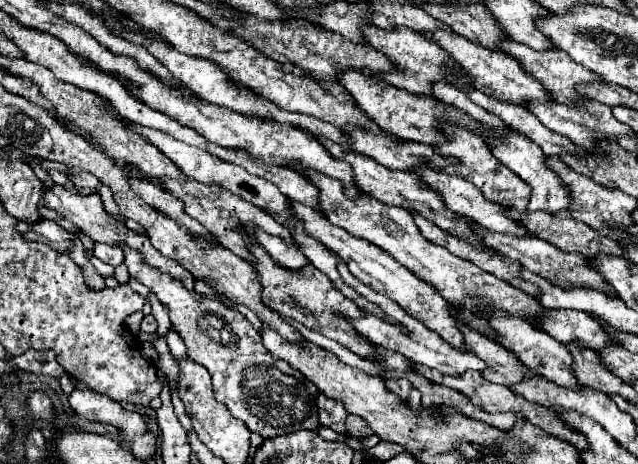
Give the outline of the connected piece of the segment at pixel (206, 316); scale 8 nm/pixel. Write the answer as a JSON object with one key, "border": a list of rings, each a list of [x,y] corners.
{"border":[[[128,245],[120,247],[124,249],[124,265],[128,267],[130,277],[146,285],[168,309],[172,327],[182,337],[188,357],[210,371],[216,399],[224,403],[234,417],[242,419],[252,433],[260,433],[264,439],[320,427],[314,407],[318,391],[314,383],[310,383],[300,371],[292,369],[286,361],[274,359],[274,355],[270,355],[262,345],[260,333],[252,323],[246,323],[248,319],[244,315],[224,307],[224,303],[214,297],[188,291],[180,281],[150,267],[142,259],[140,251],[134,251]]]}

